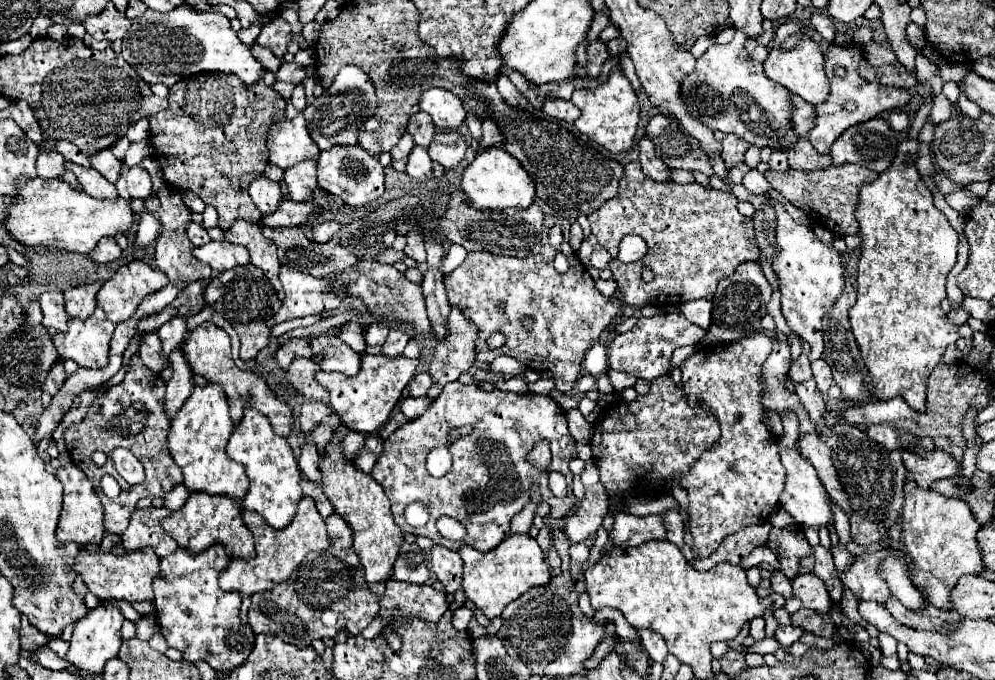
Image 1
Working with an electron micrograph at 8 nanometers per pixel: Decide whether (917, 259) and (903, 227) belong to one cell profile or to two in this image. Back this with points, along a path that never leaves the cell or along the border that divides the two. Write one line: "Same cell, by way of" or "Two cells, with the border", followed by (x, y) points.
Same cell, by way of (910, 242)

